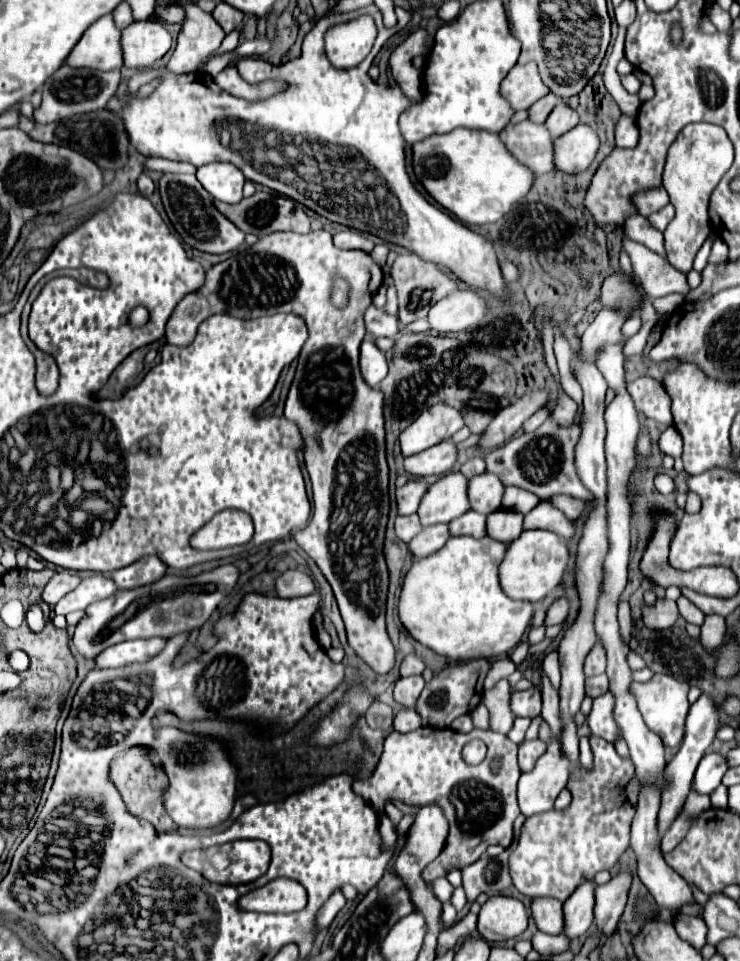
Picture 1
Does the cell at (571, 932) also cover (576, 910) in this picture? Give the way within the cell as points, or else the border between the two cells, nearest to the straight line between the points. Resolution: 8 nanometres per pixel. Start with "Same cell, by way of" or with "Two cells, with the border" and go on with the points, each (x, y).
Same cell, by way of (575, 921)

